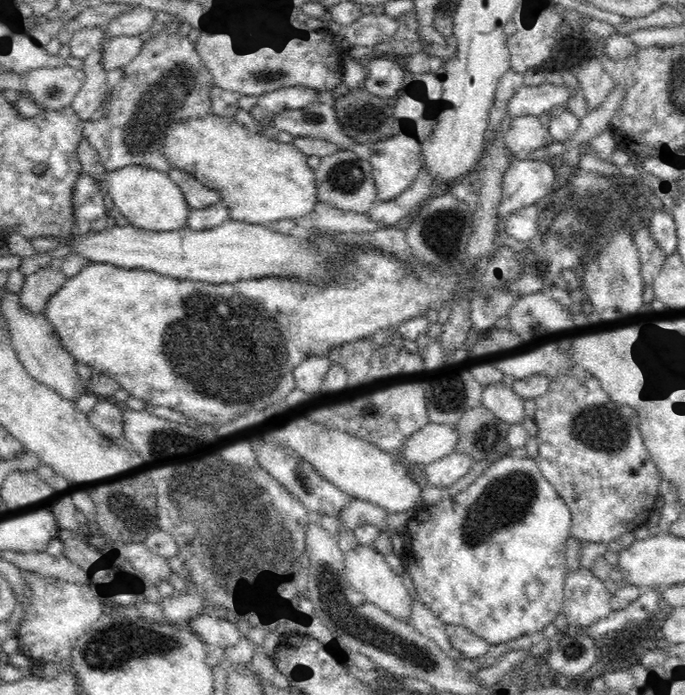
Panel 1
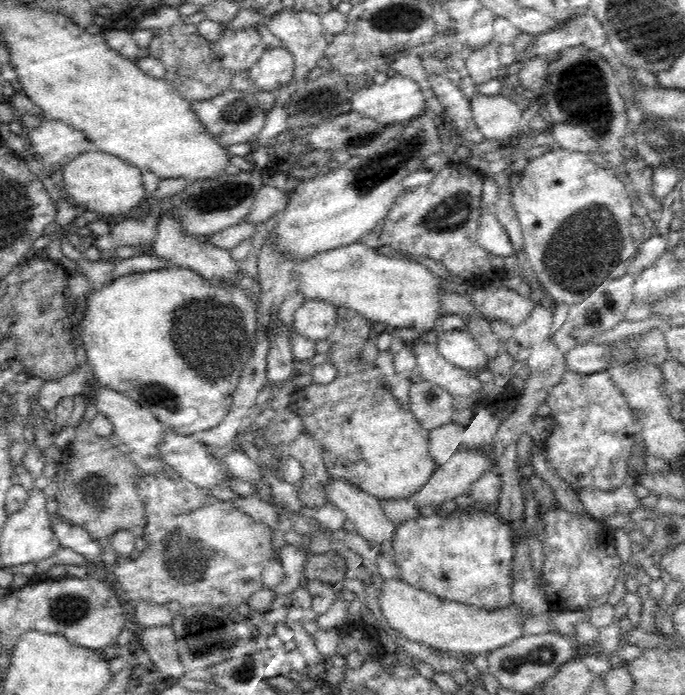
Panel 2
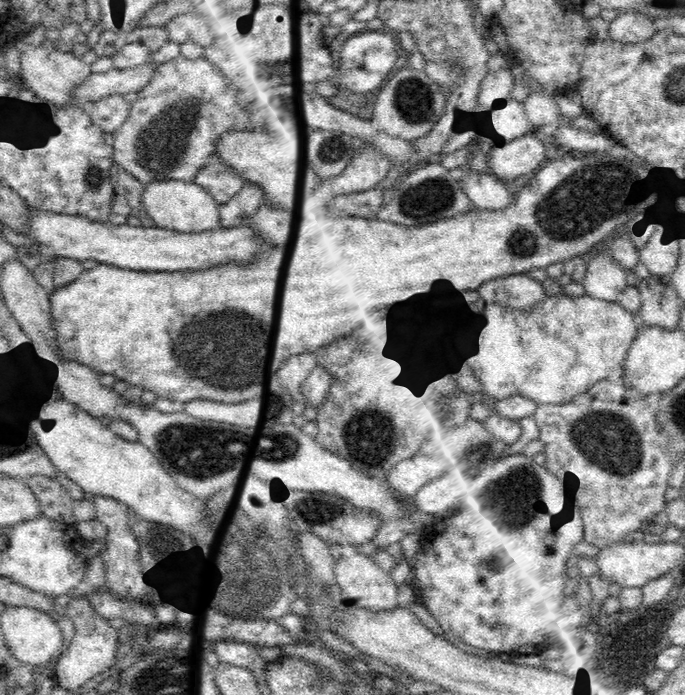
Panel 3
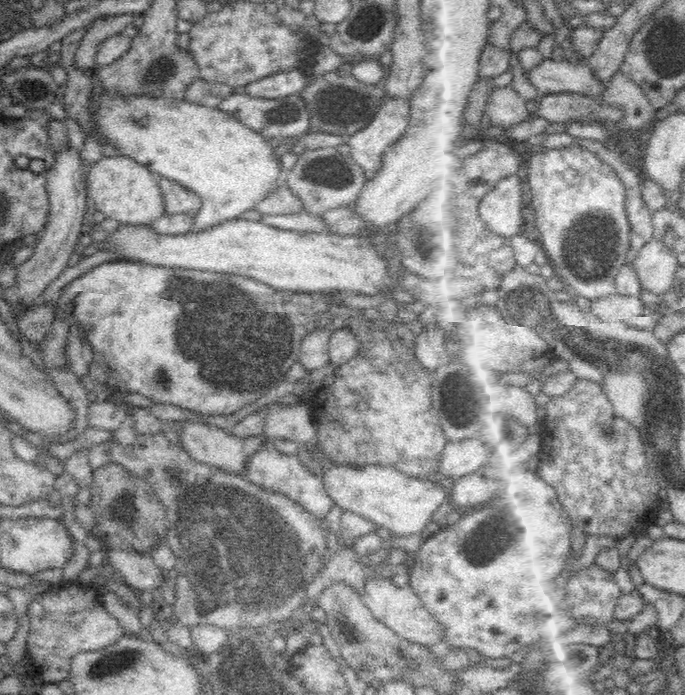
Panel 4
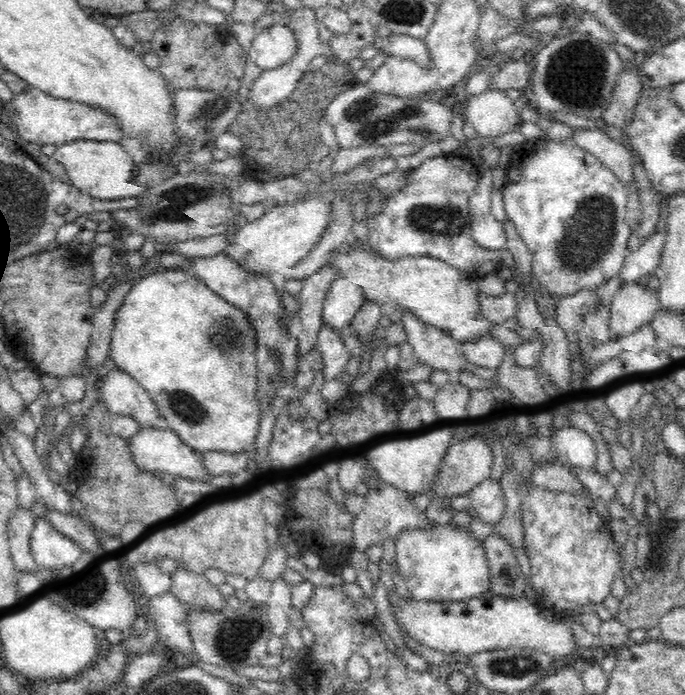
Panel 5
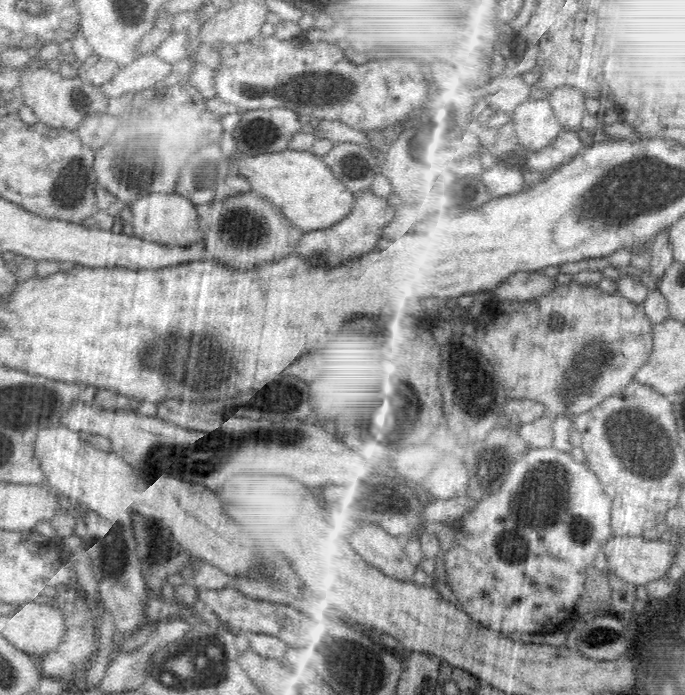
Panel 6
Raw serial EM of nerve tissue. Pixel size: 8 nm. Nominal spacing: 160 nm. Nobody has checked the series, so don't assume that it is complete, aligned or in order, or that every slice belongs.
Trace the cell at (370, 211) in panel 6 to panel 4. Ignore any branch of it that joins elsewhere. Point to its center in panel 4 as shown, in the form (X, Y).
(368, 148)

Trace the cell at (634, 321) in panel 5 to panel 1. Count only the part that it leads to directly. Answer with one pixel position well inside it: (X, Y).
(674, 286)

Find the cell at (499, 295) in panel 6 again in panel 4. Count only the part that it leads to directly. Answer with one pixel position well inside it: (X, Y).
(634, 368)

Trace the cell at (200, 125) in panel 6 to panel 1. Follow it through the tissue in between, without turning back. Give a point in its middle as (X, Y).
(167, 82)

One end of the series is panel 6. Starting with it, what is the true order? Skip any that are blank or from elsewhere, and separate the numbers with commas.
6, 3, 1, 4, 2, 5

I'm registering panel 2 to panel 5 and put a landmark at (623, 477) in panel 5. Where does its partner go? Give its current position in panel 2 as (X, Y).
(629, 479)

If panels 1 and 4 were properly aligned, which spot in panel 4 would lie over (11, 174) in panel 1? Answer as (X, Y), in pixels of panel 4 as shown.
(0, 174)

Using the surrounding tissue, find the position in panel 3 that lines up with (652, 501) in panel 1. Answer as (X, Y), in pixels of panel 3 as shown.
(647, 505)

